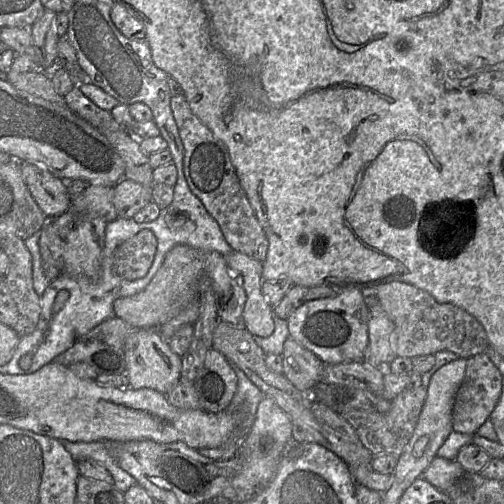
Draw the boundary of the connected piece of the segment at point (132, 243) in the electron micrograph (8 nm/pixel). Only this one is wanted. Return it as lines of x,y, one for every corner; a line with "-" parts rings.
140,231
116,247
114,273
130,281
145,277
153,263
156,248
157,240
153,232

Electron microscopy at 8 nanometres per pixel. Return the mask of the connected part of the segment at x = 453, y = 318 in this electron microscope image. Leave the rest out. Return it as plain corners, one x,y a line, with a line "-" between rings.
391,281
376,287
378,302
394,324
396,354
413,358
450,351
468,359
488,351
490,343
482,324
464,309
450,303
439,303
426,291
402,281

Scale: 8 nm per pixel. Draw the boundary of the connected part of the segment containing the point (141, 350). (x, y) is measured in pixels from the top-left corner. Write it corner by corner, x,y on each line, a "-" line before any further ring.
155,328
135,329
125,341
126,374
130,381
130,387
134,389
149,388
163,394
167,394
179,381
182,370
182,358
174,353

